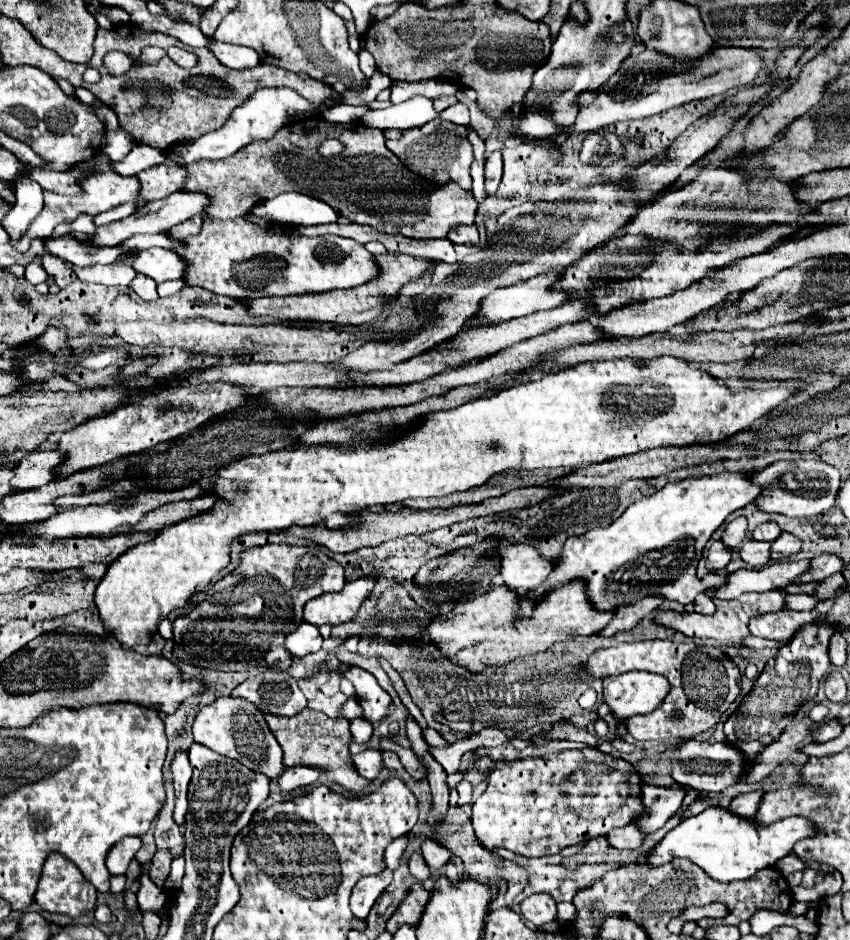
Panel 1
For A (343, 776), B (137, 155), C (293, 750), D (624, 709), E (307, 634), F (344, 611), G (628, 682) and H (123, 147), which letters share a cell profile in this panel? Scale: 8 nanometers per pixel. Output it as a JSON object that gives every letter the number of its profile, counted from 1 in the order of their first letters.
{"A":1,"B":2,"C":1,"D":3,"E":4,"F":5,"G":3,"H":6}

